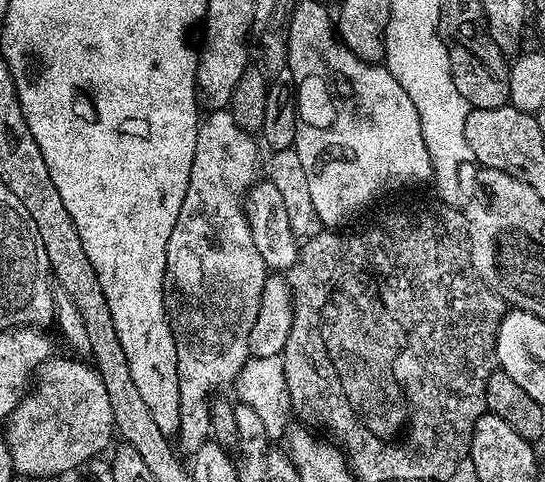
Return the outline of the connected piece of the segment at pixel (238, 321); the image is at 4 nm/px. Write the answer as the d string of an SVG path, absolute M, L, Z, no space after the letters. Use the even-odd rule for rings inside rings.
M218 108L210 115L201 119L196 136L196 156L192 156L192 172L188 180L188 192L184 192L184 204L180 208L180 216L176 216L176 228L172 228L172 236L168 240L168 256L166 257L166 275L164 276L164 289L166 290L166 315L172 328L172 336L176 340L176 368L180 376L180 428L176 432L177 445L183 446L187 452L193 452L203 446L211 437L210 433L210 399L221 386L229 387L238 373L244 368L246 359L251 357L249 333L260 312L261 294L264 292L265 280L268 275L268 267L264 264L264 256L256 249L256 243L252 241L250 221L246 219L244 203L251 186L259 181L258 174L258 146L254 143L255 135L251 131L240 128L236 124L233 114L229 109Z

